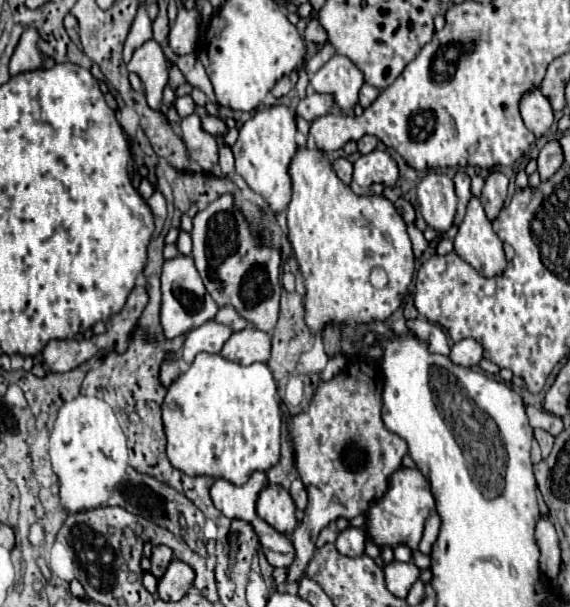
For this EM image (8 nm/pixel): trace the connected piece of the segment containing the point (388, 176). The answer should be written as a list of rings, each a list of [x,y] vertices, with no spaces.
[[[371,151],[367,155],[361,155],[353,163],[353,183],[361,187],[369,187],[373,183],[381,183],[385,187],[397,187],[401,181],[401,171],[395,159],[387,151]]]

